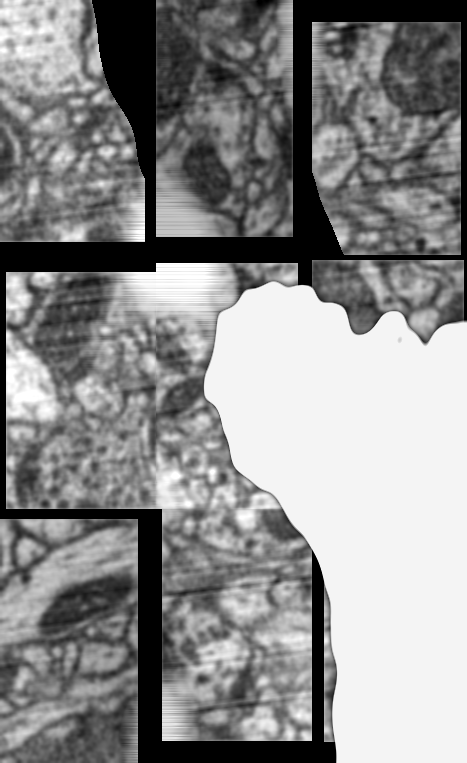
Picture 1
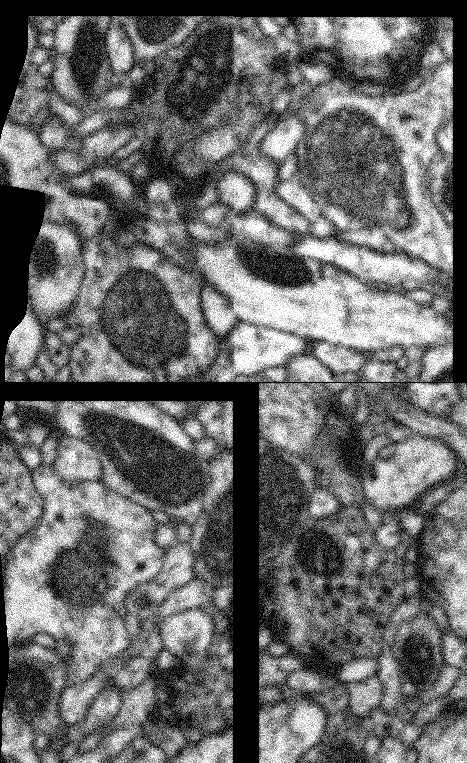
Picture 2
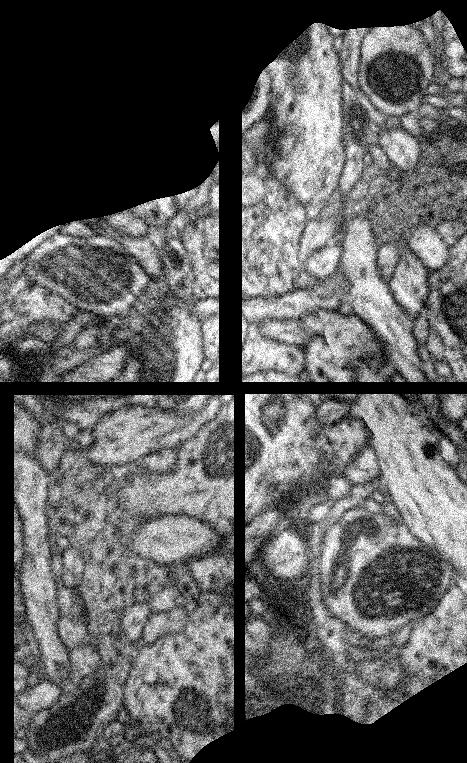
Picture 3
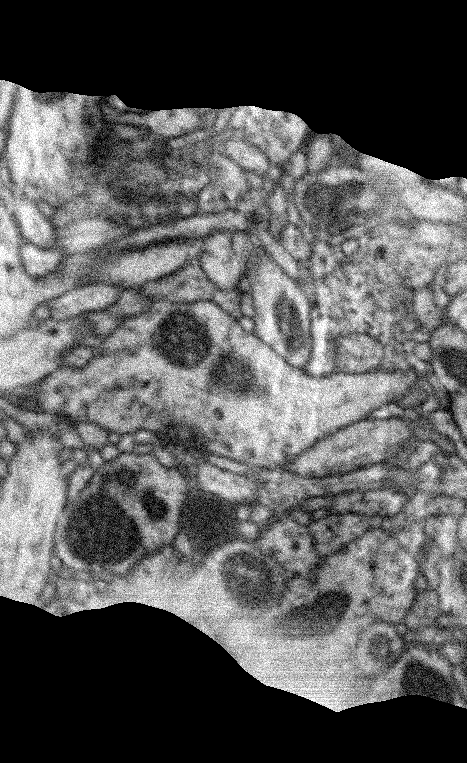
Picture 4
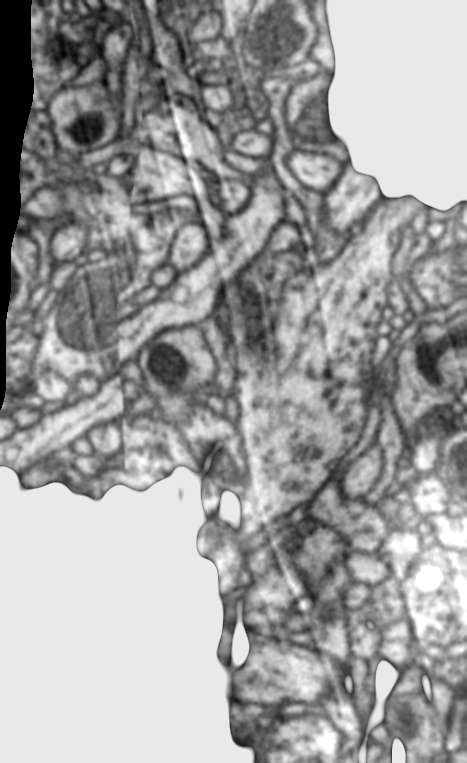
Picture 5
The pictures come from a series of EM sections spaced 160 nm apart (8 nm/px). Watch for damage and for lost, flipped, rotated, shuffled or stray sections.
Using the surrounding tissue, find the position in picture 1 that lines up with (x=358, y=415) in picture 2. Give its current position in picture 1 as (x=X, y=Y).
(x=267, y=131)

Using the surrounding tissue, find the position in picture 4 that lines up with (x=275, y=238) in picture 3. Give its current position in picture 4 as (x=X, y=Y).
(x=126, y=183)

